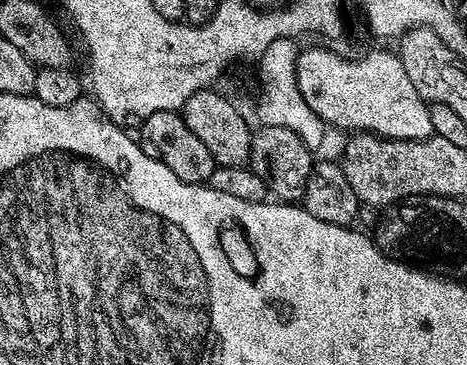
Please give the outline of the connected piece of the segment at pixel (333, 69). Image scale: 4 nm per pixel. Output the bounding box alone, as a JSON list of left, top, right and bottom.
[296,47,430,140]

